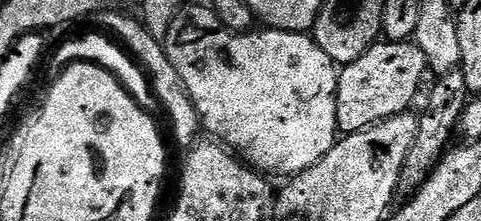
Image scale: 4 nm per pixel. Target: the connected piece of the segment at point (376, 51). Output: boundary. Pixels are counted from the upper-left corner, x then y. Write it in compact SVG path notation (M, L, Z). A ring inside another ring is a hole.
M413 41L375 43L360 57L356 57L356 61L345 64L338 72L336 117L339 132L343 136L355 135L378 126L386 119L407 114L413 108L410 106L422 87L425 75L428 75L426 58Z

